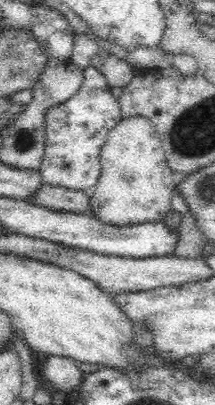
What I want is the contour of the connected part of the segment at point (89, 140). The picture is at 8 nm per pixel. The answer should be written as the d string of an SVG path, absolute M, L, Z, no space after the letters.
M88 66L82 70L83 81L80 89L74 97L70 97L64 103L58 103L46 112L46 145L39 167L39 172L44 183L60 186L66 189L78 190L91 195L96 187L101 174L101 151L106 143L107 135L122 121L123 115L116 97L112 94L111 87L106 78L94 66Z

